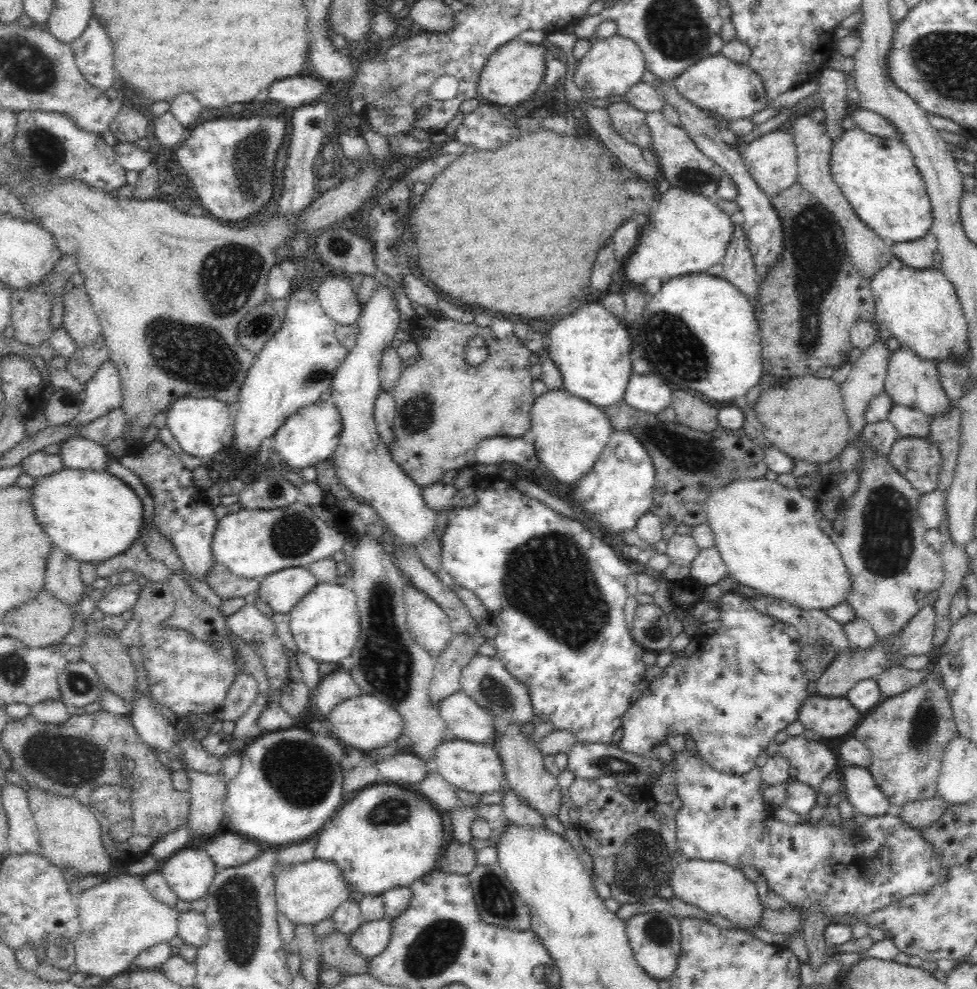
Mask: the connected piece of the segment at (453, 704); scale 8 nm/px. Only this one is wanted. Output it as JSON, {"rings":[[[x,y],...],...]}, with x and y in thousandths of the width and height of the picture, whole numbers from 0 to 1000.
{"rings":[[[473,698],[456,704],[448,718],[458,734],[455,749],[494,751],[509,746],[507,724]]]}

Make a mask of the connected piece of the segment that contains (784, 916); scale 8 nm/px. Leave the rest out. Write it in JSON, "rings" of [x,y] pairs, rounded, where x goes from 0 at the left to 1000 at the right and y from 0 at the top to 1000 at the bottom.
{"rings":[[[805,914],[800,920],[790,919],[786,916],[781,920],[776,935],[791,945],[813,943],[821,940],[821,924]]]}

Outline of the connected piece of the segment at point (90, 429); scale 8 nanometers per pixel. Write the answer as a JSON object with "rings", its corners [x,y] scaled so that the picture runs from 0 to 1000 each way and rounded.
{"rings":[[[119,413],[98,423],[87,432],[81,433],[81,441],[92,444],[101,450],[108,451],[115,444],[124,441],[127,419],[124,413]]]}

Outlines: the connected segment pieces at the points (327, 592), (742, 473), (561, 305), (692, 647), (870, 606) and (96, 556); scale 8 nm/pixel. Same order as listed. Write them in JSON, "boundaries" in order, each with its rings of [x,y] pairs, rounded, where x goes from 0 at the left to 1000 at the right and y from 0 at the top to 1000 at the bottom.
{"boundaries":[[[[324,590],[297,617],[296,622],[297,637],[306,659],[315,661],[325,670],[345,670],[356,665],[369,640],[365,604],[357,590]]],[[[638,404],[615,414],[620,418],[627,436],[645,436],[666,461],[671,480],[665,518],[675,523],[679,529],[707,534],[724,530],[722,509],[732,494],[744,491],[757,483],[783,483],[786,476],[781,452],[774,451],[762,439],[760,433],[751,436],[736,431],[731,437],[721,439],[714,435],[706,435],[694,427],[680,429],[671,421],[648,414]]],[[[551,130],[549,133],[536,134],[527,141],[524,141],[518,148],[510,150],[510,152],[497,152],[484,155],[475,155],[468,162],[463,163],[458,169],[446,177],[446,180],[440,187],[440,190],[434,194],[434,198],[430,198],[429,202],[424,204],[421,212],[416,216],[416,231],[422,233],[422,243],[428,249],[428,259],[426,259],[426,267],[428,273],[434,281],[438,281],[440,285],[446,287],[446,291],[452,293],[452,297],[473,305],[473,307],[481,307],[481,309],[491,309],[491,311],[499,311],[499,313],[508,313],[514,315],[514,319],[527,324],[555,324],[557,320],[565,320],[565,317],[575,316],[579,314],[585,301],[604,287],[604,275],[608,269],[608,261],[610,255],[624,245],[624,239],[628,237],[628,233],[633,231],[641,220],[647,220],[651,216],[664,217],[672,206],[672,187],[667,194],[663,194],[661,188],[657,194],[657,200],[645,200],[641,198],[641,194],[635,194],[639,184],[651,184],[653,180],[643,180],[647,178],[647,173],[643,174],[640,168],[634,165],[633,160],[620,150],[605,131],[599,132],[593,130],[592,138],[571,138],[564,130]]],[[[741,601],[734,609],[736,636],[729,642],[713,640],[706,651],[693,659],[685,673],[639,721],[639,744],[631,755],[637,759],[657,763],[669,752],[678,750],[685,741],[704,743],[712,750],[721,770],[741,783],[762,783],[770,779],[774,765],[793,748],[795,741],[816,728],[817,716],[827,705],[828,687],[821,679],[818,668],[818,639],[813,633],[776,619],[757,601]]],[[[889,459],[884,463],[882,468],[882,479],[880,479],[880,491],[878,491],[878,497],[874,502],[870,502],[870,506],[864,508],[864,512],[859,515],[858,522],[853,528],[853,538],[850,542],[852,549],[858,553],[860,557],[860,563],[870,579],[871,597],[866,603],[865,608],[874,617],[875,623],[883,625],[890,633],[892,636],[898,641],[898,647],[909,647],[911,642],[918,641],[927,633],[929,629],[940,618],[946,613],[949,613],[950,600],[957,599],[964,595],[966,590],[967,576],[964,565],[961,558],[956,557],[954,553],[950,552],[947,548],[948,532],[945,531],[945,527],[941,522],[941,507],[943,501],[928,487],[912,470],[908,461],[894,461]]],[[[63,473],[36,485],[34,495],[35,521],[43,537],[70,562],[83,568],[104,568],[129,558],[142,545],[146,534],[145,508],[137,495],[108,476]]]]}

